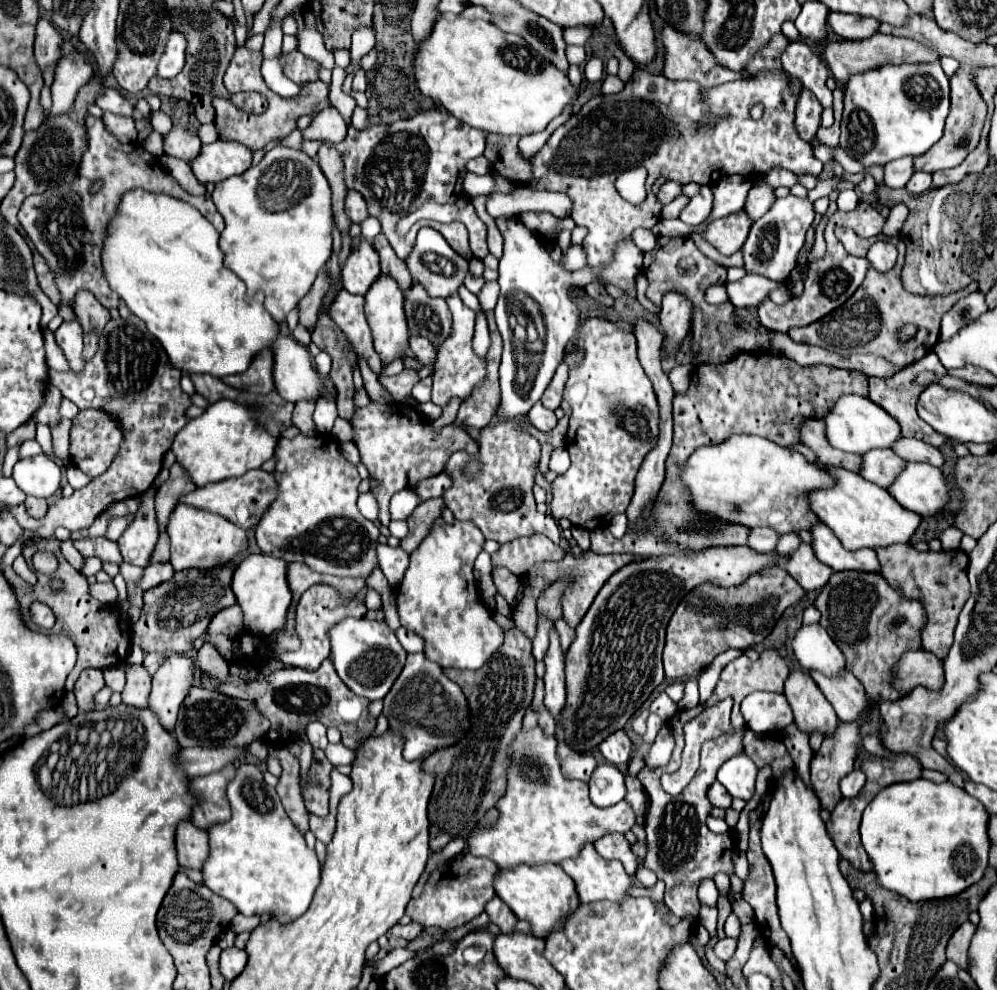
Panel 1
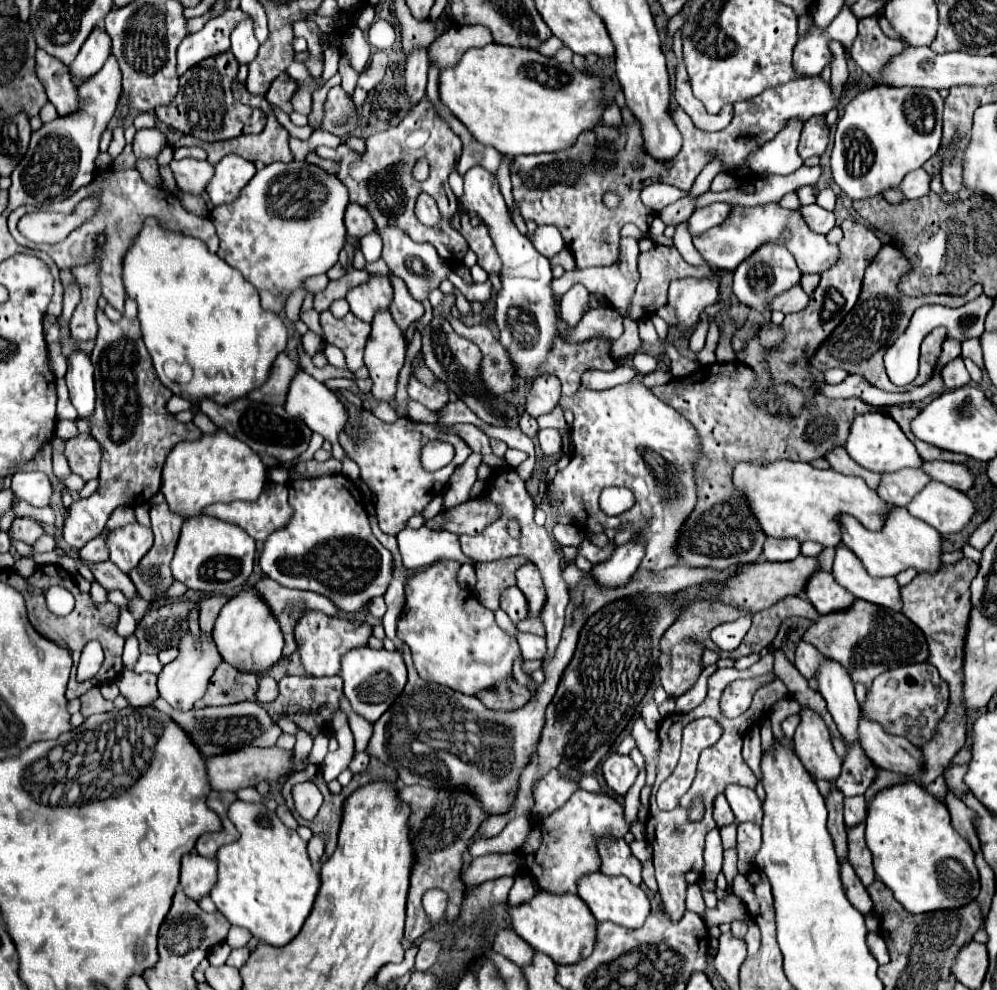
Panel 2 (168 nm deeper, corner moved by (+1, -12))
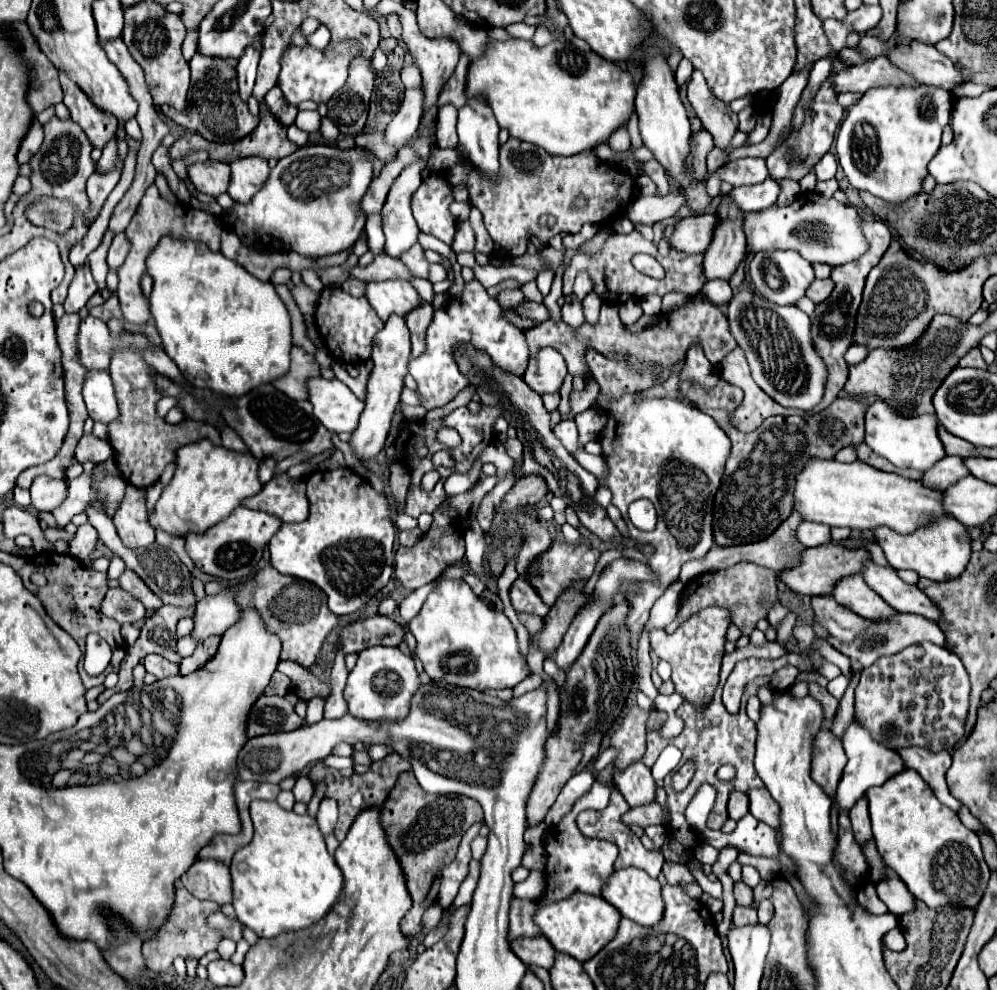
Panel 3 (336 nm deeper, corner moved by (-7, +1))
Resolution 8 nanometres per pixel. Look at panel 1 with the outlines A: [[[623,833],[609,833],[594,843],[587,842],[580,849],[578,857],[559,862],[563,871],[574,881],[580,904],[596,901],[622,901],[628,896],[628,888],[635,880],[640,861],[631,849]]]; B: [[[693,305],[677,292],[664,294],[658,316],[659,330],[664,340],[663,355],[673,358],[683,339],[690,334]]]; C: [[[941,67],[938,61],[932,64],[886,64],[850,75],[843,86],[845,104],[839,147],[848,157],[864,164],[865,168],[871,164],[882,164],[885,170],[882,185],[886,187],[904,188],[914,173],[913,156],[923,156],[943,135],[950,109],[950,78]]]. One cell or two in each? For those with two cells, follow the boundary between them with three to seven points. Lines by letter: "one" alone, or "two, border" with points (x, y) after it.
A: two, border (594, 843), (594, 848), (601, 856), (617, 860), (633, 880)
B: one
C: two, border (912, 158), (909, 155), (902, 156), (889, 160), (883, 165)

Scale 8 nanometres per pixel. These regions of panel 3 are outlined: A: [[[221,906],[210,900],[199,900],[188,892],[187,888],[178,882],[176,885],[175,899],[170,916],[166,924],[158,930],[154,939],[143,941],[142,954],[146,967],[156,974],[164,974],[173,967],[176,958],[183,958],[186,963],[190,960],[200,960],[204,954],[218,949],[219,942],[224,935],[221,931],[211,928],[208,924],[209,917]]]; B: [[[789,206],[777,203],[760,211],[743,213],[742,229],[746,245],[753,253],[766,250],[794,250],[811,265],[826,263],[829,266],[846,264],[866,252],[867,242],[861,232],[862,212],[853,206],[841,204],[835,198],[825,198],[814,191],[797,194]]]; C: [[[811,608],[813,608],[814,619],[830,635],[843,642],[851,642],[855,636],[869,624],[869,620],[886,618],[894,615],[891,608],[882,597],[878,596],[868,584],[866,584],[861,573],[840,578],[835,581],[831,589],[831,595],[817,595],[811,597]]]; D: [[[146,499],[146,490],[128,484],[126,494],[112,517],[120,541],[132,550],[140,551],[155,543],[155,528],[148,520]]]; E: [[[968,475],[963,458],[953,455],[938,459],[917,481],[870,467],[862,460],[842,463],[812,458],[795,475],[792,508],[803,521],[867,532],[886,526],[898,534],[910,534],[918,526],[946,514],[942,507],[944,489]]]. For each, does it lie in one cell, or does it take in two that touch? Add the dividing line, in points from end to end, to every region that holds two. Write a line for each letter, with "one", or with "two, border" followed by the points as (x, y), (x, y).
A: one
B: one
C: two, border (831, 595), (843, 607), (854, 611), (868, 620)
D: one
E: two, border (917, 482), (930, 487), (942, 491)

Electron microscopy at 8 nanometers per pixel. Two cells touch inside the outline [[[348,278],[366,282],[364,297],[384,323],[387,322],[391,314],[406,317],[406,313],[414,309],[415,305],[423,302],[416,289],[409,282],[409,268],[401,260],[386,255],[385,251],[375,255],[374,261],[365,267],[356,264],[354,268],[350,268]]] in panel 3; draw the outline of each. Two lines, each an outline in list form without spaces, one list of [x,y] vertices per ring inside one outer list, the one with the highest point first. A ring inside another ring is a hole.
[[[385,251],[375,255],[374,261],[365,267],[356,264],[348,270],[348,278],[362,282],[381,282],[388,279],[409,281],[409,268],[401,260],[386,255]]]
[[[406,280],[367,282],[365,287],[364,297],[384,323],[391,314],[406,317],[406,313],[414,309],[415,305],[423,302],[416,289]]]

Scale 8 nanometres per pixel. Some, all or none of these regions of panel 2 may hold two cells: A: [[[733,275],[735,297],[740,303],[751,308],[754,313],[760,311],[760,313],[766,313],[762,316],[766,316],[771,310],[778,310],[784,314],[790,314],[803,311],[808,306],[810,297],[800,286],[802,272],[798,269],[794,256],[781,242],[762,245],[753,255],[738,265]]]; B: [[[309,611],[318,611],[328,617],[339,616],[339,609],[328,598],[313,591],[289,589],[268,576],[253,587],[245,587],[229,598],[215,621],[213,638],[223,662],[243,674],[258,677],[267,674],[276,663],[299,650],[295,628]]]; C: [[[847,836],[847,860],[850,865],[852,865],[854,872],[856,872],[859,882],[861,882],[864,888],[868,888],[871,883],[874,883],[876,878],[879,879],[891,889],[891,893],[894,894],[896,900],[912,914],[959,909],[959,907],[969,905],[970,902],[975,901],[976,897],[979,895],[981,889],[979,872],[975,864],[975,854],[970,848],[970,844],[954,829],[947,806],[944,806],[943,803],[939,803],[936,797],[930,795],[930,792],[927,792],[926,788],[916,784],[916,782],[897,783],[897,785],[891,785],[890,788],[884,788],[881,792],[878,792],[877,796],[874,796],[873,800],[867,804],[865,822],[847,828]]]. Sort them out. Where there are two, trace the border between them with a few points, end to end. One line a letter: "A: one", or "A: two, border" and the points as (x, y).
A: two, border (799, 284), (780, 293), (770, 303), (771, 309)
B: two, border (253, 587), (279, 624), (284, 641), (281, 653), (282, 659)
C: two, border (864, 823), (864, 839), (867, 848), (871, 852), (872, 867), (877, 877)

